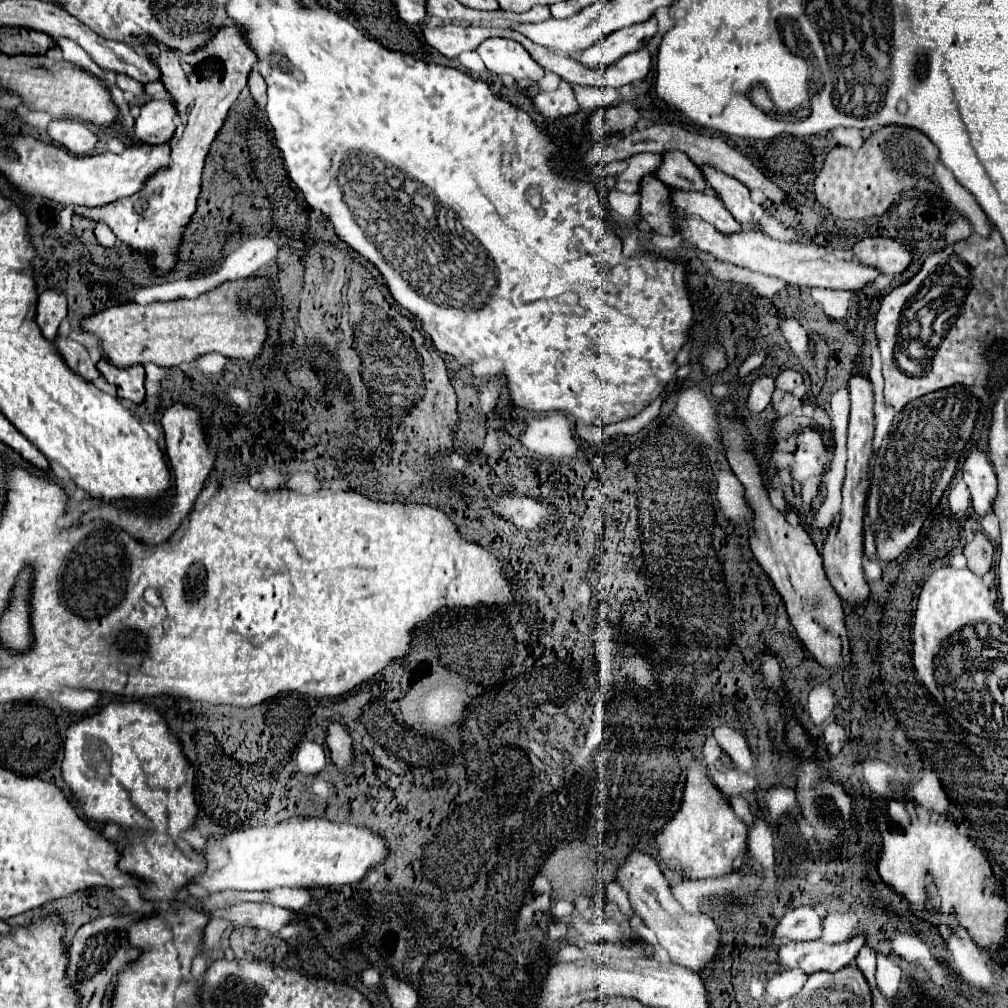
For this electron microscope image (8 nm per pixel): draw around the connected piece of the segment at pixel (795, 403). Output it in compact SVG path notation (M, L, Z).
M785 393L785 397L783 397L779 403L773 403L773 409L775 409L777 415L789 415L789 413L793 413L793 409L799 407L799 405L801 405L801 401L799 401L795 395Z

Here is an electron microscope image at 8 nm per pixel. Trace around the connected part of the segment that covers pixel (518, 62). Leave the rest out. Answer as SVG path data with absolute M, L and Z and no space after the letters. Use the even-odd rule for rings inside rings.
M487 39L479 45L477 53L481 55L487 71L495 75L511 75L515 81L529 79L541 81L545 71L531 61L529 53L511 39Z

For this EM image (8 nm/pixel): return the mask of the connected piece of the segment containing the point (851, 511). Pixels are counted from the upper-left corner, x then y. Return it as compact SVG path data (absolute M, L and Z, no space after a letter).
M851 377L849 381L851 395L851 419L849 419L849 435L847 435L847 475L843 483L843 503L841 511L835 515L833 525L829 529L829 537L823 547L823 569L827 579L831 581L837 595L853 605L867 601L869 587L863 577L863 517L869 489L869 461L873 455L873 431L875 431L875 415L873 415L873 385L867 377Z

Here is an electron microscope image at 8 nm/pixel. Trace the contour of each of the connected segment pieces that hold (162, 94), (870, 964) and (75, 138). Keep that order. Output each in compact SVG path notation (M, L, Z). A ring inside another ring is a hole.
M154 81L145 85L145 91L149 97L155 97L155 99L165 99L169 96L167 91L163 89L160 81Z
M861 947L855 959L855 965L863 973L863 977L867 977L869 987L873 987L875 985L875 951L871 947Z
M53 119L47 127L47 133L53 143L61 145L73 155L85 155L97 143L95 133L91 133L87 125L73 123L67 119Z

